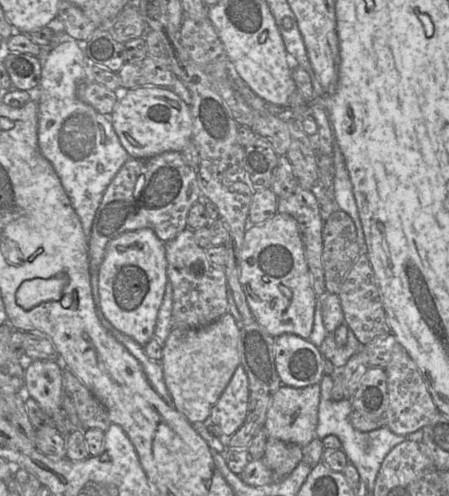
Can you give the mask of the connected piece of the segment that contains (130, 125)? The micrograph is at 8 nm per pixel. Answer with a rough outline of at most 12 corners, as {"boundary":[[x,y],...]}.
{"boundary":[[168,87],[124,90],[110,121],[132,158],[182,152],[190,106]]}

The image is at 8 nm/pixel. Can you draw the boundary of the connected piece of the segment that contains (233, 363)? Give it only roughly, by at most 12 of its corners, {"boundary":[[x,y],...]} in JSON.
{"boundary":[[230,313],[173,328],[161,364],[173,406],[209,420],[239,356]]}

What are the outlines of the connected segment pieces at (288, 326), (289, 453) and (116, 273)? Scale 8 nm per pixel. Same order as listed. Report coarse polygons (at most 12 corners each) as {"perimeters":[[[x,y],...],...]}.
{"perimeters":[[[295,218],[249,224],[239,281],[255,321],[309,339],[318,297]],[[268,437],[261,460],[283,479],[302,446]],[[150,228],[108,243],[101,310],[144,346],[167,282],[165,242]]]}

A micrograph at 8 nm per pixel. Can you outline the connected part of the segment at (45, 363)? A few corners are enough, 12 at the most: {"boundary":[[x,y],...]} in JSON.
{"boundary":[[31,360],[30,397],[48,416],[61,407],[63,377],[55,360]]}

